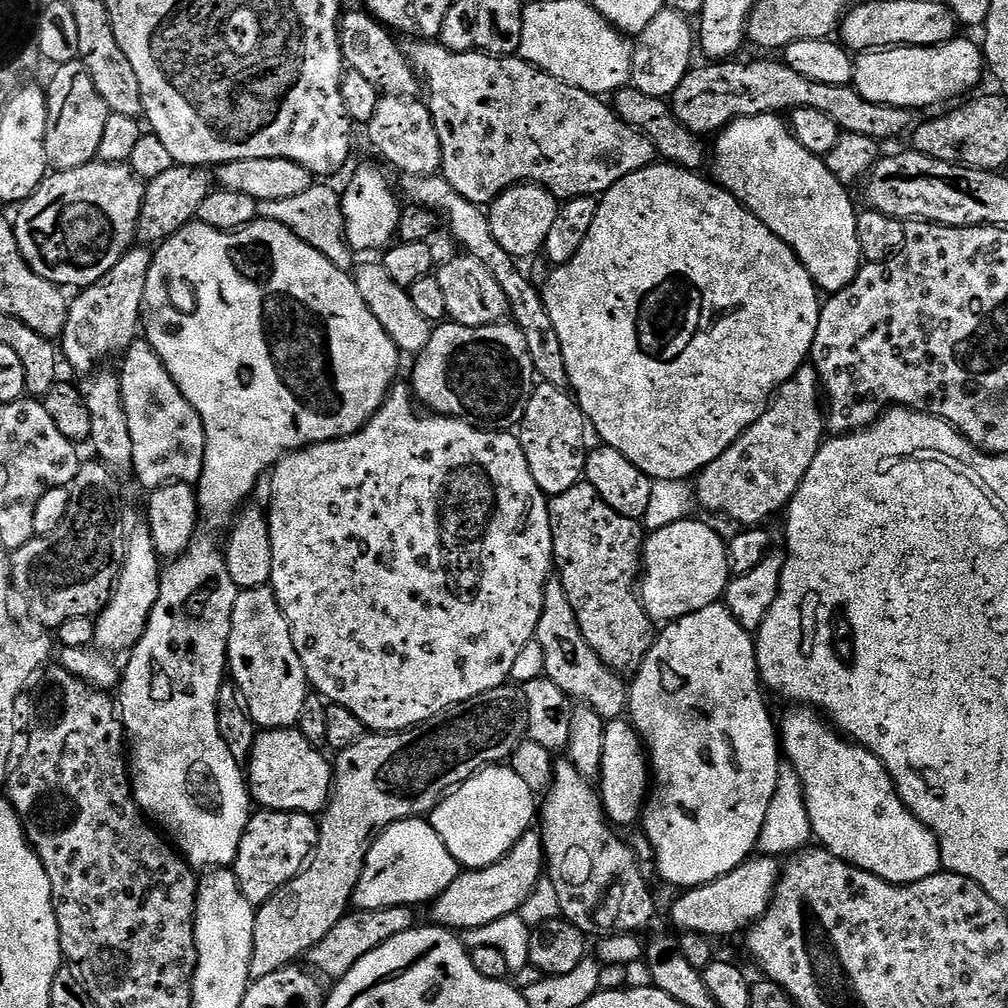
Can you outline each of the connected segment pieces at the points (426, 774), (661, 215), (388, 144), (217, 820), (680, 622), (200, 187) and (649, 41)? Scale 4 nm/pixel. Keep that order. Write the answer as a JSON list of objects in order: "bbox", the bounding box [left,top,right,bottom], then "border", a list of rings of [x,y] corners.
[{"bbox":[250,686,528,980],"border":[[[505,686],[495,688],[494,690],[486,690],[486,694],[478,694],[478,698],[470,698],[466,702],[458,702],[454,706],[450,706],[446,710],[442,710],[438,714],[434,714],[434,718],[426,718],[426,722],[422,722],[413,728],[407,728],[401,732],[378,732],[375,734],[366,734],[358,742],[354,742],[354,746],[339,749],[337,760],[334,760],[334,775],[332,777],[332,790],[328,798],[328,803],[319,817],[320,833],[318,834],[318,842],[316,850],[312,853],[307,864],[304,865],[296,877],[290,882],[286,882],[286,886],[282,886],[274,895],[264,904],[256,908],[256,921],[254,922],[254,954],[250,954],[250,974],[252,980],[258,978],[266,978],[266,974],[274,974],[278,970],[289,967],[299,958],[307,957],[308,951],[314,946],[318,946],[318,942],[322,942],[322,938],[326,938],[326,934],[330,934],[330,930],[334,930],[334,926],[338,926],[338,922],[343,916],[347,916],[352,903],[352,895],[358,886],[358,878],[364,869],[364,863],[368,857],[368,852],[372,848],[372,843],[376,841],[376,837],[381,832],[387,830],[391,824],[399,820],[410,820],[413,818],[424,818],[431,813],[432,809],[440,803],[442,797],[451,792],[457,784],[464,784],[474,775],[475,772],[481,772],[484,768],[500,766],[505,763],[514,753],[516,747],[525,740],[528,731],[528,717],[524,707],[524,698],[521,689],[516,686]]]},{"bbox":[542,162,821,481],"border":[[[657,162],[653,164],[651,168],[643,168],[634,174],[626,174],[626,178],[622,178],[611,190],[603,193],[603,195],[599,197],[596,213],[594,214],[594,222],[590,226],[590,234],[586,234],[586,242],[582,242],[582,247],[578,249],[578,254],[574,254],[574,258],[570,258],[568,264],[561,264],[553,267],[551,269],[552,273],[548,276],[548,281],[542,284],[542,295],[545,308],[549,312],[550,321],[554,324],[554,329],[557,330],[558,339],[562,344],[562,353],[566,362],[568,383],[571,391],[574,393],[576,403],[580,405],[580,410],[584,413],[585,421],[590,425],[591,431],[593,428],[593,430],[600,435],[599,443],[601,445],[626,454],[626,458],[630,458],[630,462],[634,462],[634,466],[638,466],[638,470],[645,472],[652,481],[660,479],[687,481],[689,478],[699,474],[706,466],[710,466],[710,462],[714,462],[714,458],[726,454],[726,450],[730,450],[730,446],[734,446],[734,442],[738,442],[738,438],[741,434],[750,426],[754,426],[754,422],[758,422],[758,418],[762,418],[762,414],[768,409],[768,403],[772,401],[772,397],[776,395],[776,391],[778,391],[778,389],[780,389],[803,364],[809,363],[812,355],[814,334],[818,330],[818,318],[820,317],[821,310],[819,298],[821,293],[810,278],[806,266],[802,266],[802,262],[794,254],[794,250],[790,246],[786,246],[786,242],[782,242],[782,238],[778,238],[778,234],[774,234],[770,230],[770,226],[763,224],[750,209],[746,206],[742,206],[742,202],[738,202],[738,198],[734,198],[726,189],[721,188],[720,185],[716,183],[715,179],[709,178],[707,175],[705,176],[706,177],[700,172],[690,172],[687,168],[682,168],[667,162]]]},{"bbox":[366,95,442,176],"border":[[[381,95],[374,116],[366,126],[368,140],[376,147],[376,152],[388,164],[393,164],[404,176],[435,176],[441,171],[442,148],[438,138],[438,130],[434,130],[434,118],[430,114],[427,103],[404,96]]]},{"bbox":[118,539,254,870],"border":[[[193,539],[188,548],[169,563],[172,565],[169,568],[167,565],[163,569],[160,577],[158,602],[154,602],[154,610],[150,614],[146,630],[142,634],[142,638],[136,643],[135,648],[131,649],[130,655],[127,657],[127,659],[129,658],[128,665],[125,668],[123,665],[122,675],[118,680],[118,693],[120,692],[120,696],[118,695],[118,715],[124,721],[126,744],[130,749],[132,796],[135,798],[137,806],[140,807],[140,811],[144,813],[145,817],[151,818],[167,833],[171,843],[175,845],[180,855],[187,859],[193,869],[211,870],[235,865],[238,846],[242,842],[242,834],[246,830],[248,818],[253,811],[254,804],[250,799],[250,788],[246,783],[245,773],[234,758],[234,754],[230,754],[230,750],[226,750],[226,742],[220,736],[218,718],[216,717],[216,699],[220,693],[221,684],[225,683],[226,669],[228,667],[230,618],[234,614],[234,602],[238,598],[241,589],[237,588],[234,578],[230,578],[225,553],[221,549],[220,552],[216,549],[214,541],[200,539]]]},{"bbox":[628,603,782,890],"border":[[[723,603],[711,604],[706,606],[706,610],[698,610],[694,614],[686,614],[682,618],[665,623],[659,629],[656,641],[646,654],[646,658],[636,669],[634,679],[636,681],[631,681],[628,693],[628,712],[632,727],[644,741],[652,779],[650,795],[644,806],[642,832],[652,843],[654,865],[656,864],[657,870],[660,871],[661,878],[666,883],[673,884],[676,890],[697,888],[730,874],[730,870],[743,864],[757,851],[762,826],[766,822],[766,810],[770,810],[770,802],[774,798],[774,790],[778,786],[780,777],[782,745],[778,739],[777,725],[774,720],[772,724],[772,716],[768,713],[767,706],[764,705],[765,693],[762,691],[760,673],[756,671],[756,646],[753,633],[738,626],[738,622],[734,622],[734,614],[730,614],[730,610],[725,608]]]},{"bbox":[136,164,214,246],"border":[[[177,164],[159,178],[147,181],[144,186],[144,201],[136,227],[136,240],[144,246],[159,246],[169,240],[178,230],[193,223],[198,214],[198,206],[206,199],[206,194],[214,190],[214,176],[207,167],[192,168],[188,164]]]},{"bbox":[631,7,694,98],"border":[[[665,7],[639,35],[635,37],[633,50],[633,70],[631,87],[642,90],[642,94],[650,94],[661,98],[671,97],[674,90],[678,90],[678,82],[686,78],[686,74],[693,67],[692,48],[694,52],[694,28],[690,25],[689,17],[678,14],[674,10]]]}]

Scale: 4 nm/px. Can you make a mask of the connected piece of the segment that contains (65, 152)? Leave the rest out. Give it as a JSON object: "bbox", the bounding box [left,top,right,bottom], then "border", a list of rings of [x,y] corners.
{"bbox":[46,62,110,172],"border":[[[82,62],[61,64],[55,69],[52,81],[46,84],[48,121],[46,122],[46,158],[49,169],[65,172],[93,163],[110,115],[106,102],[94,90],[94,78]]]}

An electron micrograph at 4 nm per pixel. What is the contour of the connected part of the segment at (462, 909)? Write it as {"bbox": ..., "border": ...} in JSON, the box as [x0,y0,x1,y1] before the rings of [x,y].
{"bbox":[431,830,546,930],"border":[[[529,830],[502,859],[485,868],[470,868],[461,871],[442,895],[431,901],[433,925],[449,930],[481,928],[498,918],[515,916],[520,907],[532,896],[546,872],[544,843],[539,831]]]}

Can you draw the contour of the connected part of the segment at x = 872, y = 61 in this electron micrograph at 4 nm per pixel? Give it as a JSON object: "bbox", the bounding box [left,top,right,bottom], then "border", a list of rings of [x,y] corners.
{"bbox":[854,38,986,108],"border":[[[957,38],[947,40],[945,44],[939,44],[933,48],[882,48],[874,52],[861,52],[855,57],[856,74],[854,87],[856,91],[865,94],[880,92],[879,99],[885,104],[895,108],[932,108],[943,100],[952,100],[955,96],[967,97],[971,88],[980,84],[980,79],[986,76],[986,65],[981,45],[972,40]]]}

